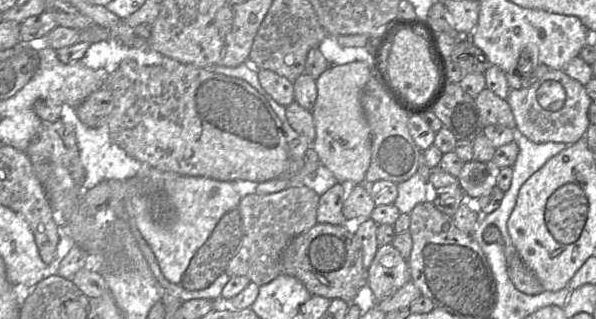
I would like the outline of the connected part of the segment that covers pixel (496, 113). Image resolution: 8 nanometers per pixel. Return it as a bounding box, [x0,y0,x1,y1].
[475,89,515,129]

